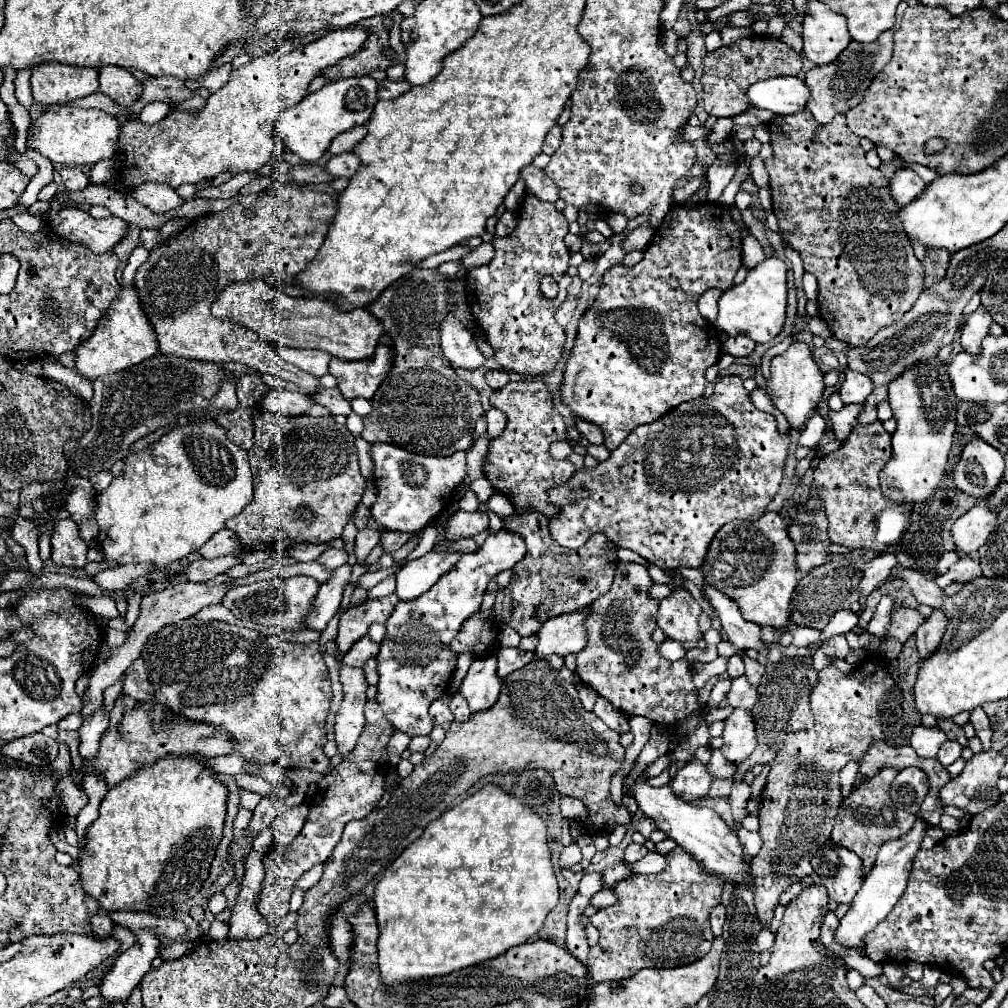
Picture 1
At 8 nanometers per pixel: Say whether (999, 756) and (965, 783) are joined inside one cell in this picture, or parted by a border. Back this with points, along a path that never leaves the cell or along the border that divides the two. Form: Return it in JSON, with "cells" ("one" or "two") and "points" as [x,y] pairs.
{"cells":"one","points":[[985,768]]}

